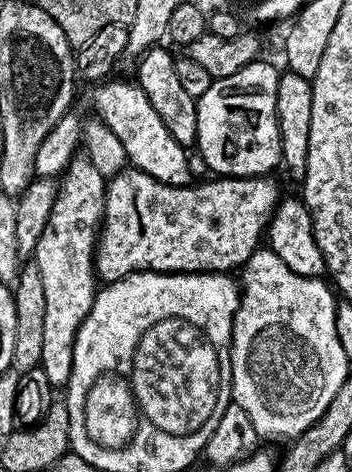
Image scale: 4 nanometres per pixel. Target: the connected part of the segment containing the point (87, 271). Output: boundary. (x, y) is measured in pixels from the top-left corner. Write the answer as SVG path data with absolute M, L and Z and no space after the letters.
M71 160L57 181L56 202L32 257L32 263L40 270L40 279L44 281L44 298L48 305L48 310L44 310L41 368L48 376L48 382L58 390L65 389L72 374L74 339L84 318L88 318L88 310L92 310L94 295L100 287L94 270L94 249L106 215L107 183L107 177L102 176L90 160Z

